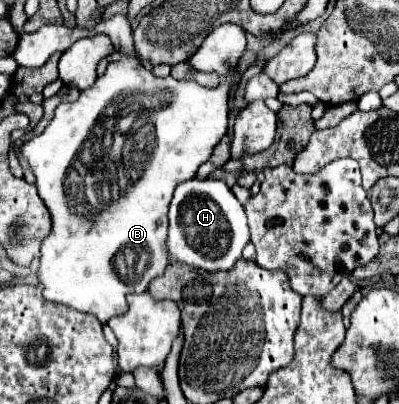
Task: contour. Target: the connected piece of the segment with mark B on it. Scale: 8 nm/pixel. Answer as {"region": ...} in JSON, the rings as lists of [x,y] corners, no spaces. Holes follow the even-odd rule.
{"region":[[[112,16],[110,20],[104,20],[102,24],[98,24],[94,28],[98,34],[106,34],[112,44],[116,46],[118,54],[120,54],[120,60],[116,62],[110,62],[104,76],[98,76],[94,86],[92,88],[86,88],[80,92],[80,98],[74,100],[74,102],[64,102],[56,108],[54,112],[54,118],[50,120],[50,124],[44,128],[42,134],[30,138],[26,144],[20,146],[20,154],[28,160],[34,176],[36,176],[36,188],[38,188],[38,194],[40,198],[44,200],[46,208],[50,210],[50,216],[52,216],[52,230],[50,234],[42,240],[42,254],[40,254],[40,266],[38,266],[38,272],[36,272],[36,278],[38,278],[38,284],[42,286],[42,294],[46,300],[50,302],[58,302],[58,304],[66,304],[70,308],[76,308],[80,312],[90,312],[94,314],[100,322],[108,322],[112,316],[122,316],[126,314],[128,306],[126,306],[126,294],[128,292],[146,292],[148,284],[162,276],[166,266],[168,266],[168,254],[166,254],[166,226],[168,226],[168,204],[170,204],[170,198],[174,194],[174,188],[180,184],[180,182],[186,182],[190,178],[196,176],[196,170],[202,162],[206,162],[214,150],[214,146],[226,136],[226,130],[228,130],[228,96],[230,96],[230,90],[232,90],[232,84],[234,84],[234,76],[240,74],[240,64],[236,66],[230,66],[230,70],[220,76],[220,82],[216,88],[204,88],[200,84],[194,84],[192,80],[176,80],[174,76],[166,76],[166,78],[158,78],[154,76],[150,70],[146,70],[142,66],[142,62],[136,58],[136,52],[134,52],[134,42],[132,42],[132,28],[128,24],[128,18],[126,16]],[[90,194],[96,194],[98,198],[98,206],[92,206],[88,202],[88,196]]]}

